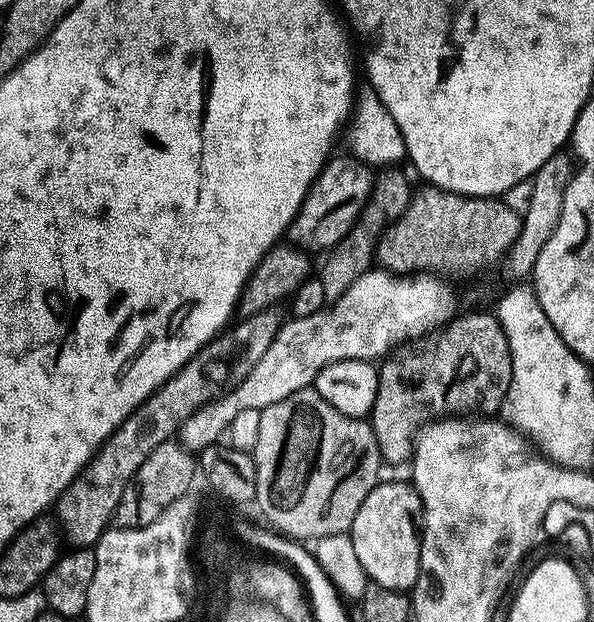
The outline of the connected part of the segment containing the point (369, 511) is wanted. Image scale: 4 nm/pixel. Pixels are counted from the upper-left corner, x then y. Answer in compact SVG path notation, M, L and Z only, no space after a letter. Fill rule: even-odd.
M392 480L387 482L381 482L377 484L374 490L370 490L370 494L366 498L366 502L362 502L362 510L358 510L358 514L354 518L352 527L350 529L350 535L354 542L354 551L358 554L358 562L362 562L362 570L366 570L369 581L373 584L381 584L387 588L399 588L401 590L411 590L416 586L416 579L420 576L420 538L422 535L421 529L418 527L418 517L421 515L422 505L420 502L420 495L416 493L415 488L411 483L404 482L399 484L398 481Z

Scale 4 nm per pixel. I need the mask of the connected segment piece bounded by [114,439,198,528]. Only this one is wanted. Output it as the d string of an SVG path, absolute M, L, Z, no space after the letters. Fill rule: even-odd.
M175 439L168 440L130 478L126 490L122 490L122 498L116 507L114 517L115 527L118 528L141 528L157 518L168 509L180 497L189 495L192 483L198 480L198 460L193 453L189 452L183 444Z

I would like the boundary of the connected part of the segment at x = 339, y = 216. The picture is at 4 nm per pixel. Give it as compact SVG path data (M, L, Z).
M351 154L343 155L333 155L325 162L286 233L287 239L295 247L302 248L309 254L327 253L335 244L342 242L342 238L350 234L354 222L372 193L373 169Z

